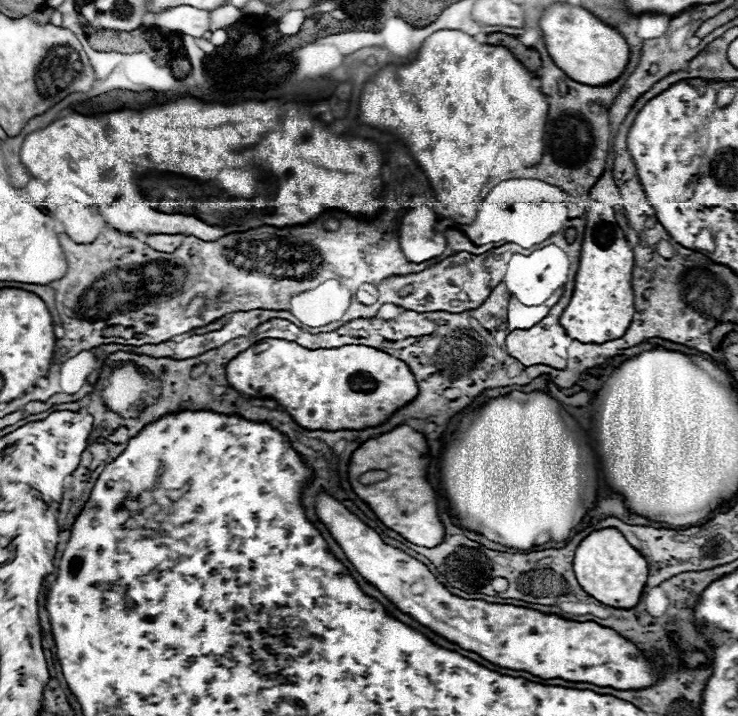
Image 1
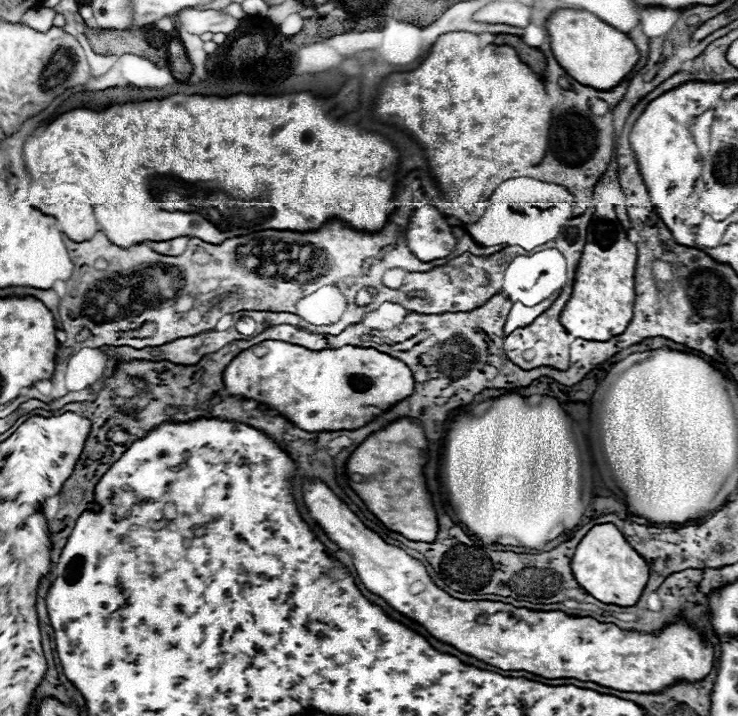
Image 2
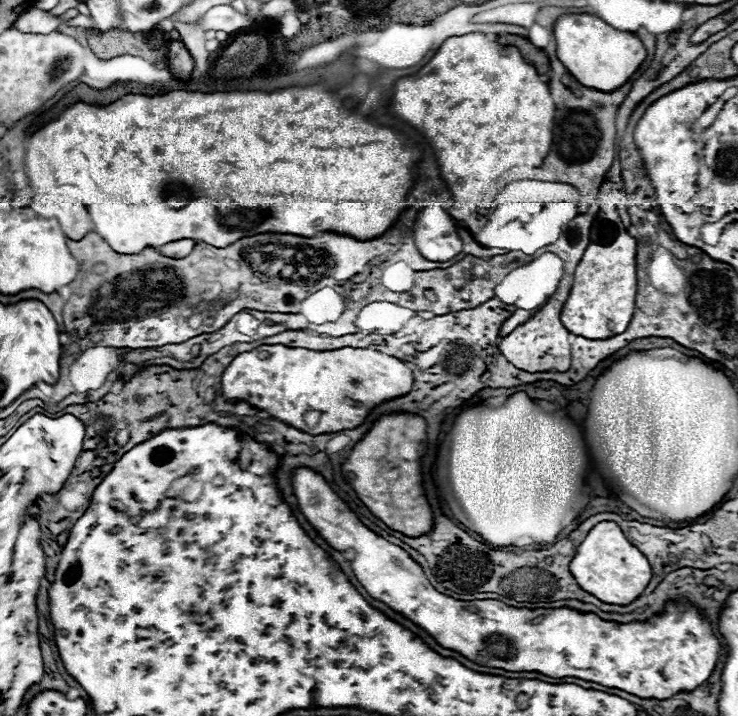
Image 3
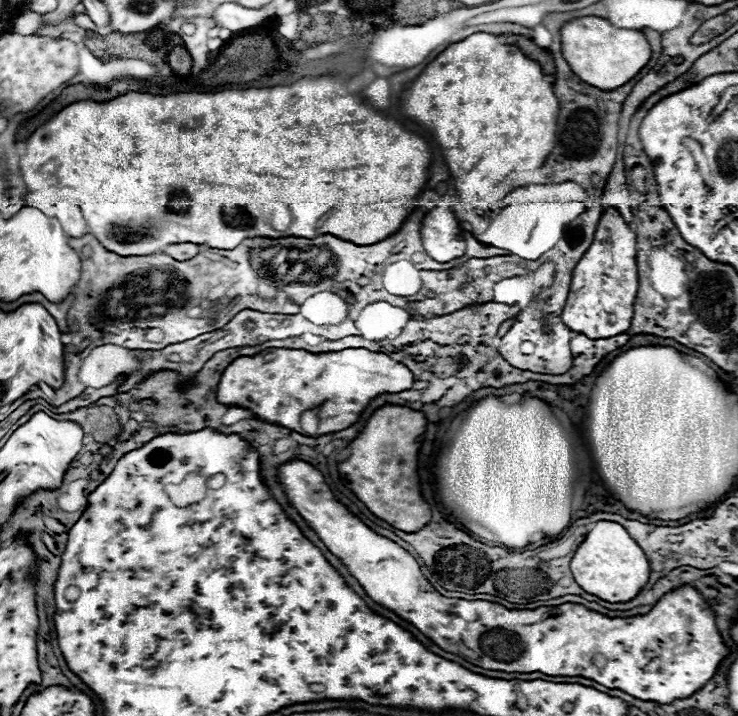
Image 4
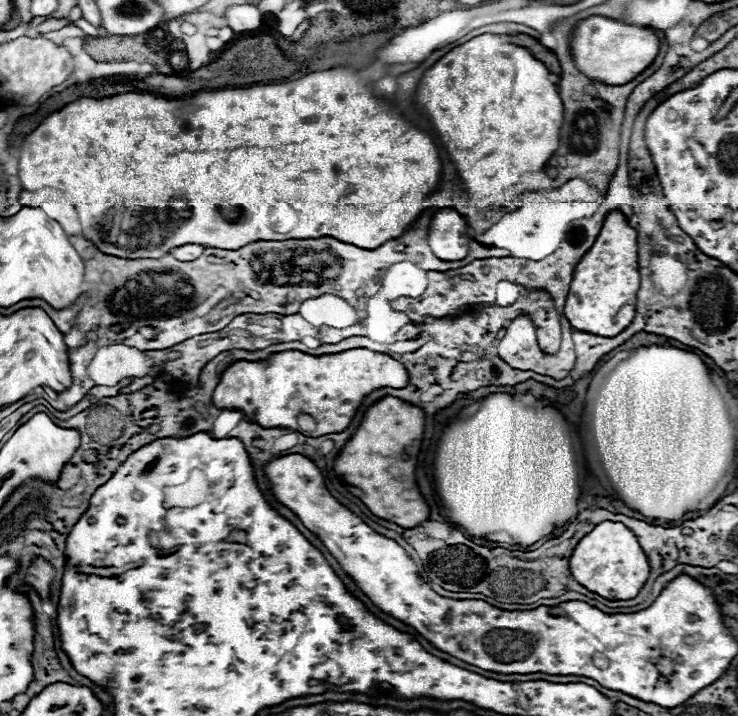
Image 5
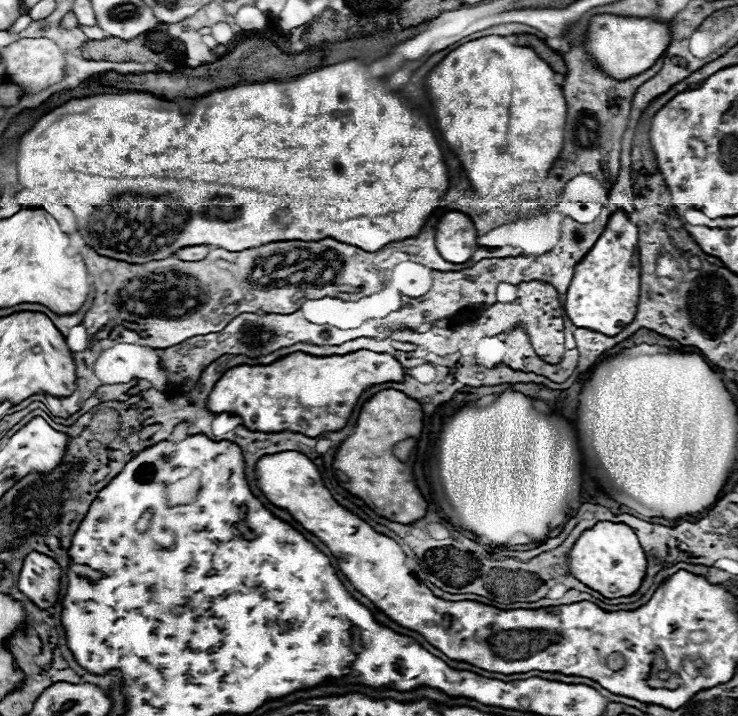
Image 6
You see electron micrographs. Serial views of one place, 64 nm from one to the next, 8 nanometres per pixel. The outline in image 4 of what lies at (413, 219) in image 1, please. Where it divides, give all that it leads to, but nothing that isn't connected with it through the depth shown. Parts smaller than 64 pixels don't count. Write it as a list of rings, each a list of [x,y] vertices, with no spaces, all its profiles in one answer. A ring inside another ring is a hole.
[[[438,206],[424,218],[422,244],[428,256],[438,262],[448,262],[464,256],[466,242],[462,238],[460,222],[452,210]]]

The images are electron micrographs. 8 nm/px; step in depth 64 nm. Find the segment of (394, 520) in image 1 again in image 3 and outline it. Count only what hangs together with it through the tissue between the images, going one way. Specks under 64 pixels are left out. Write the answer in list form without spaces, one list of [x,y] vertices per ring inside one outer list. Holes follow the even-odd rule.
[[[392,412],[392,414],[382,414],[372,428],[364,434],[362,440],[358,440],[348,456],[348,460],[342,464],[342,472],[354,474],[350,480],[350,486],[358,494],[358,498],[368,506],[368,510],[380,518],[388,528],[398,530],[406,536],[422,536],[430,532],[432,528],[432,510],[430,504],[424,496],[422,488],[422,472],[420,472],[420,458],[426,450],[426,420],[418,414],[410,412]]]

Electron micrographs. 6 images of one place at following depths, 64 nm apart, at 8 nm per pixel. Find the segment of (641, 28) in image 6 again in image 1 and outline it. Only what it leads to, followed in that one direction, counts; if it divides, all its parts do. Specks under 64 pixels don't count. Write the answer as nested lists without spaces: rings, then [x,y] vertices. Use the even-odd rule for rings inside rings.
[[[552,4],[544,10],[540,18],[540,28],[548,54],[552,56],[552,60],[556,60],[556,66],[564,70],[568,78],[580,84],[612,84],[616,78],[622,76],[630,62],[630,46],[626,38],[584,8],[570,4]]]

